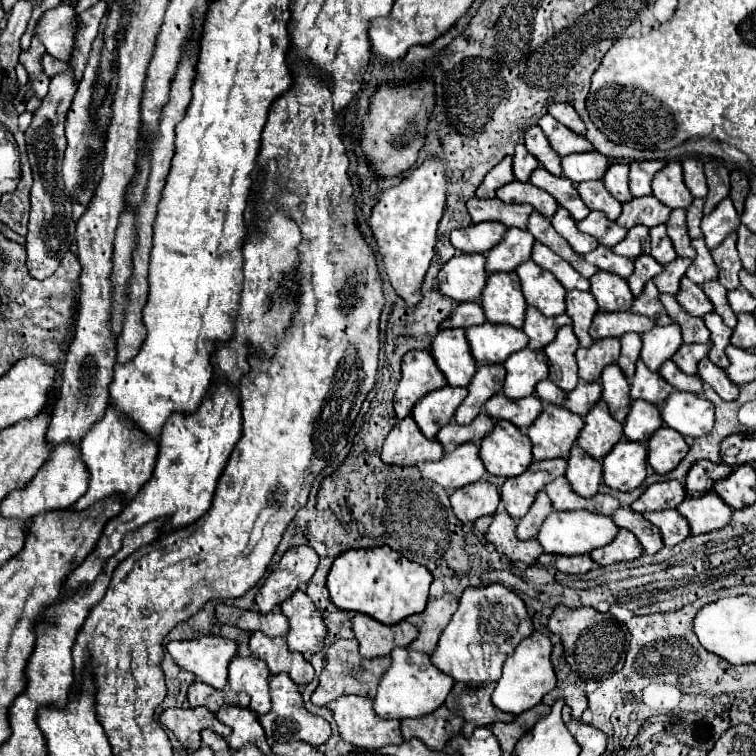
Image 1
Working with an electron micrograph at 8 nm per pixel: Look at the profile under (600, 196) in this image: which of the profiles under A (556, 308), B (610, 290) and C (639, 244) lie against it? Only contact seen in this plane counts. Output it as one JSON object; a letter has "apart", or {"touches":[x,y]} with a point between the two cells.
{"A":"apart","B":"apart","C":"apart"}

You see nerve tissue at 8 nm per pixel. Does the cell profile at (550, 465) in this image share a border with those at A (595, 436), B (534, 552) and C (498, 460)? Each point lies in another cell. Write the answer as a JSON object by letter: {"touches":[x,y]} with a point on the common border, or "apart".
{"A":"apart","B":{"touches":[511,515]},"C":{"touches":[521,473]}}

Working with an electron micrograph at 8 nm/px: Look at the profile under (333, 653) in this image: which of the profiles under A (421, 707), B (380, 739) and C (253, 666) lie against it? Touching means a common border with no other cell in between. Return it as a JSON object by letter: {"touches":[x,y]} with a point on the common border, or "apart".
{"A":{"touches":[382,676]},"B":{"touches":[352,694]},"C":"apart"}

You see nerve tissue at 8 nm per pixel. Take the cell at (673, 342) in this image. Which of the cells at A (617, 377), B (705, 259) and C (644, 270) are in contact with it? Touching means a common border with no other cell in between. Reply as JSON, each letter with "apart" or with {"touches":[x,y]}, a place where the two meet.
{"A":"apart","B":"apart","C":"apart"}

